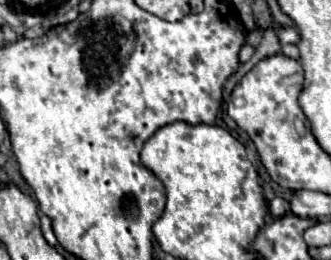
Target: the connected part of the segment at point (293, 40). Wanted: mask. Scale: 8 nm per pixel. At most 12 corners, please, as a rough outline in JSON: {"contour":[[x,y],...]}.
{"contour":[[280,28],[282,44],[298,44],[300,34],[296,28]]}

